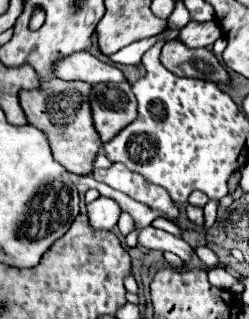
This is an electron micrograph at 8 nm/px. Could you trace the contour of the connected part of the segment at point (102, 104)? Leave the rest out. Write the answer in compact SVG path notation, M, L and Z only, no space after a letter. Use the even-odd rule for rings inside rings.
M128 82L96 84L88 98L94 128L102 138L102 144L110 142L136 118L136 100ZM98 90L102 90L102 94Z

